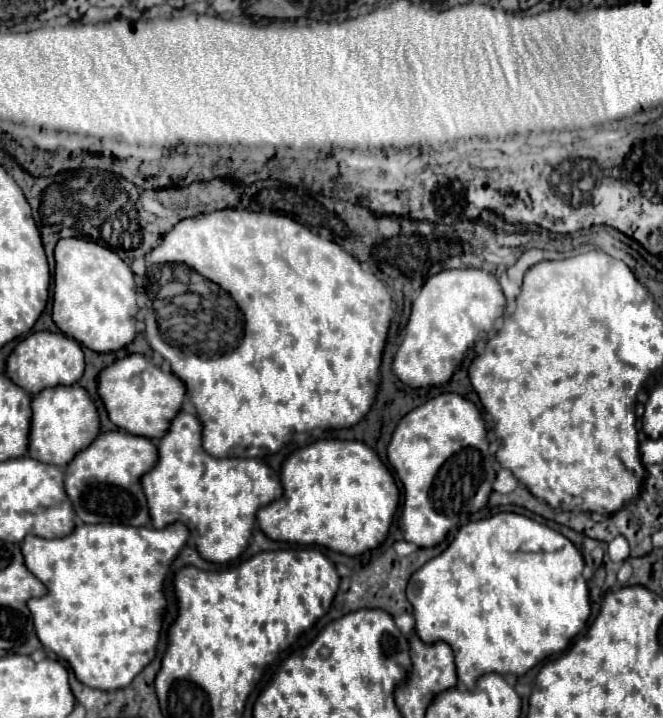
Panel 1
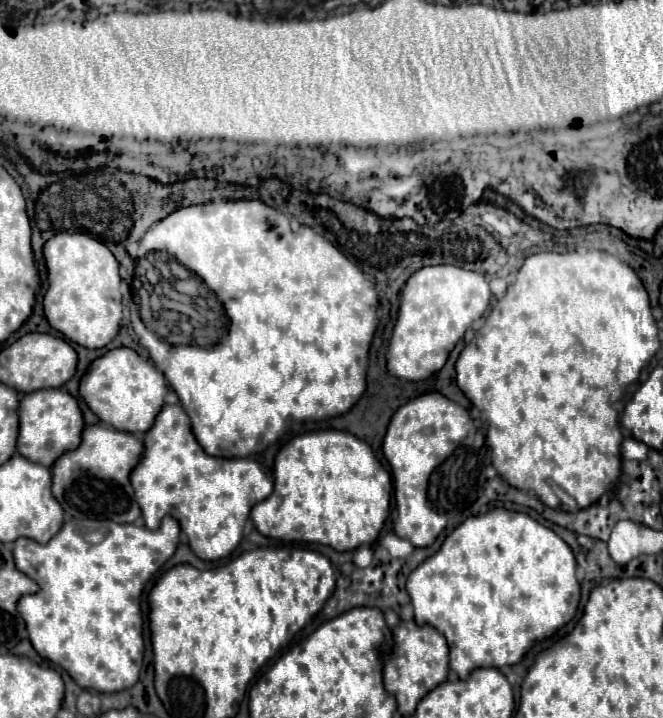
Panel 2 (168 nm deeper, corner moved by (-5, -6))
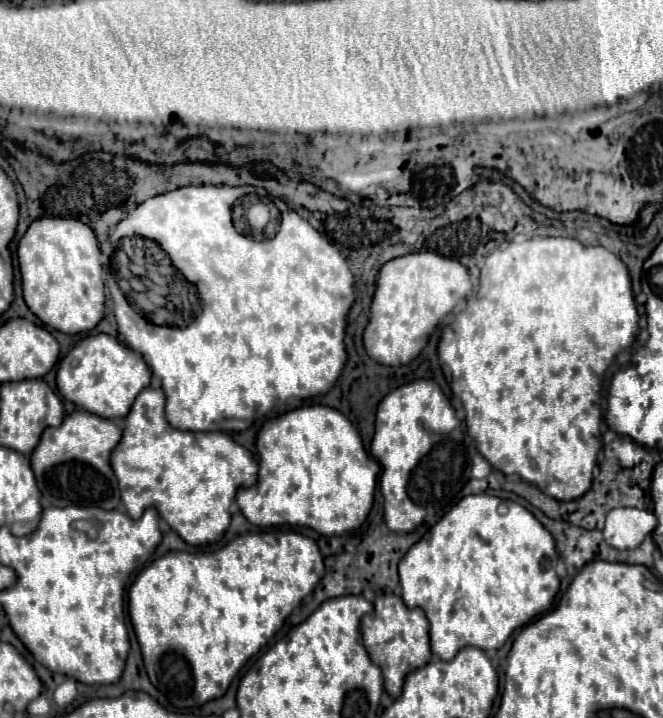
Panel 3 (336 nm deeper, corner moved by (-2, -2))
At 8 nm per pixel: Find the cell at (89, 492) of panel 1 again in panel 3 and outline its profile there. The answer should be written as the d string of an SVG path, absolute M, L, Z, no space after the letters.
M83 409L67 413L59 427L45 427L31 453L31 469L41 491L41 501L55 507L95 505L101 509L115 509L121 503L121 493L109 465L109 455L119 439L121 427L117 423Z

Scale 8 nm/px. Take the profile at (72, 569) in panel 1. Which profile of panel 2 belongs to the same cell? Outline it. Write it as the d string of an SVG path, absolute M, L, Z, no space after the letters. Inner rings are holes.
M164 517L160 529L156 529L156 531L150 531L150 529L146 529L146 527L138 527L138 525L134 525L134 523L132 523L132 525L118 525L118 523L108 519L92 518L66 521L66 523L62 525L60 533L58 533L56 537L52 537L46 545L40 545L40 543L28 539L28 537L16 539L16 543L14 543L14 545L16 545L16 549L14 549L16 567L18 567L22 573L26 573L28 577L32 577L32 579L40 585L40 591L38 591L38 593L34 593L34 595L24 595L24 597L18 601L18 611L22 613L22 617L24 617L24 621L26 621L26 629L28 629L30 641L32 641L34 649L38 651L38 655L42 655L44 659L50 659L52 663L56 663L56 665L60 665L62 669L66 669L66 671L72 675L72 679L74 679L80 687L84 687L84 689L94 689L94 691L98 691L98 693L114 693L114 691L130 689L130 687L138 681L140 669L142 669L142 665L144 665L144 635L142 635L142 625L144 625L144 621L142 621L140 597L142 597L142 591L144 591L144 587L148 585L148 581L150 581L150 579L160 571L160 567L174 555L174 551L176 551L176 547L178 547L178 537L180 537L180 525L178 525L178 521L176 521L174 517ZM83 522L90 522L90 525L97 525L87 530L87 539L83 533Z

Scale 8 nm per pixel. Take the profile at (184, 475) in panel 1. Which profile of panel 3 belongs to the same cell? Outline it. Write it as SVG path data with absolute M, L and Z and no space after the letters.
M145 387L133 401L127 417L121 441L111 453L111 467L121 489L121 501L127 513L137 519L147 507L155 507L159 515L191 545L215 543L231 523L229 507L239 487L255 483L257 461L251 451L241 447L227 433L193 433L179 431L165 421L165 395L163 389Z

